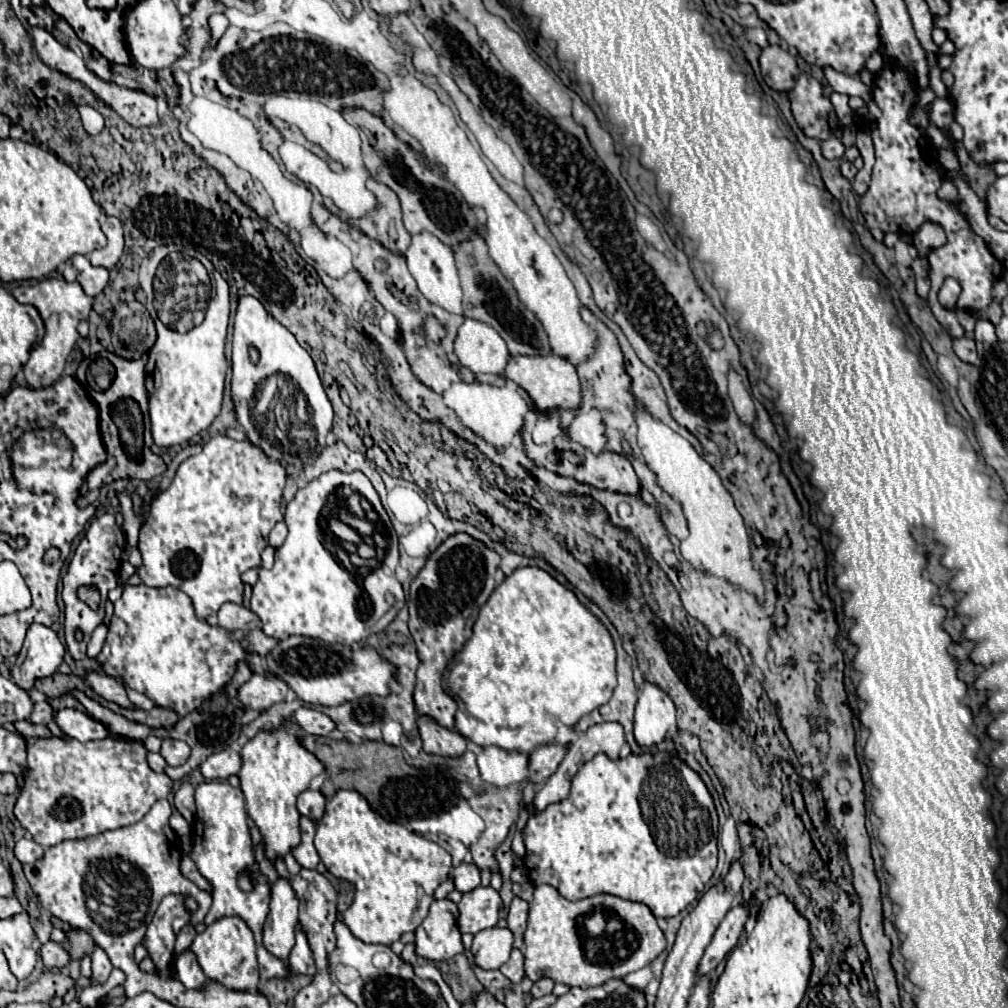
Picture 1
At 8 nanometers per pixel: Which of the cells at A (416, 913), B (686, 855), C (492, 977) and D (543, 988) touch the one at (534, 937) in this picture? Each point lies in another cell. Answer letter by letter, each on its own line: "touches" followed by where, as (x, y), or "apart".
A: apart
B: touches (599, 894)
C: apart
D: touches (546, 977)

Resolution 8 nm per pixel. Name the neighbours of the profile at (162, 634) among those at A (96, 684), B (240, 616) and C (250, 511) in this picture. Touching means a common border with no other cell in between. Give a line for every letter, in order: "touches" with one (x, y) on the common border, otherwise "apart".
A: touches (112, 676)
B: touches (225, 628)
C: touches (182, 592)

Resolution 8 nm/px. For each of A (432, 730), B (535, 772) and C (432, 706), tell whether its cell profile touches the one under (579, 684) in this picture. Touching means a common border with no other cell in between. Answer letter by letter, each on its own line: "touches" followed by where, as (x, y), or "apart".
A: touches (460, 733)
B: touches (541, 745)
C: touches (459, 650)

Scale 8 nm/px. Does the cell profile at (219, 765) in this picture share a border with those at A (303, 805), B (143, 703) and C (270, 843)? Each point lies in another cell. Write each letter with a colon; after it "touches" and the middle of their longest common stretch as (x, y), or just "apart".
A: apart
B: apart
C: touches (241, 763)

